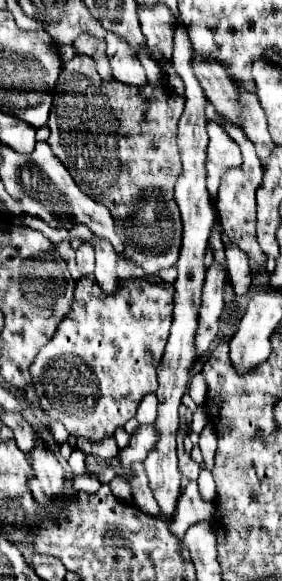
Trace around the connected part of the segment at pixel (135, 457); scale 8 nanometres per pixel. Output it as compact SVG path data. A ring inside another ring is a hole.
M141 425L133 435L131 435L131 443L119 451L119 457L121 457L121 463L123 467L131 467L133 463L137 461L145 461L149 451L155 447L159 439L159 433L157 433L157 427L155 425Z

